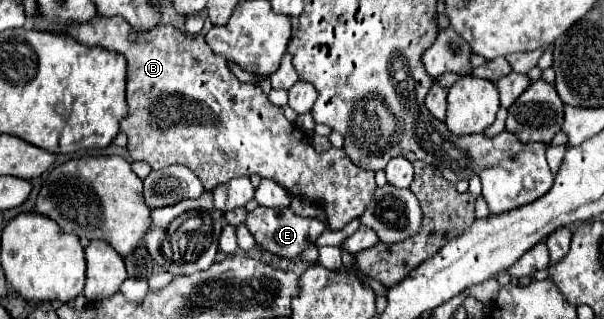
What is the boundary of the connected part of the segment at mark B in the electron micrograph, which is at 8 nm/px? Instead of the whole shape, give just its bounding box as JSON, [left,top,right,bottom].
[67,17,377,229]

